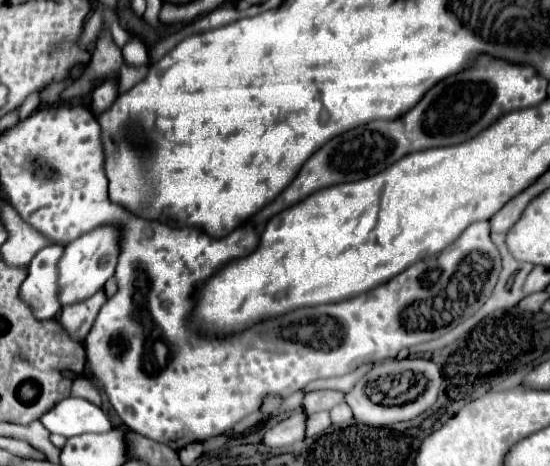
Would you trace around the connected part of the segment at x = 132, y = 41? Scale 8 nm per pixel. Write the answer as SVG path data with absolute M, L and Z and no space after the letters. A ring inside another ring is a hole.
M130 35L128 43L122 47L122 55L124 55L126 63L130 63L130 65L146 65L148 63L148 49L146 49L144 41L136 35Z

